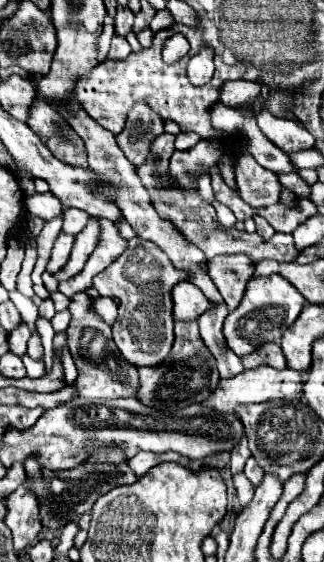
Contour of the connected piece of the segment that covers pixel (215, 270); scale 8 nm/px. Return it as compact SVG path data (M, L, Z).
M234 254L234 256L216 256L208 262L210 266L210 278L218 286L222 298L228 304L228 312L236 310L244 290L246 282L254 274L254 262L246 254Z

